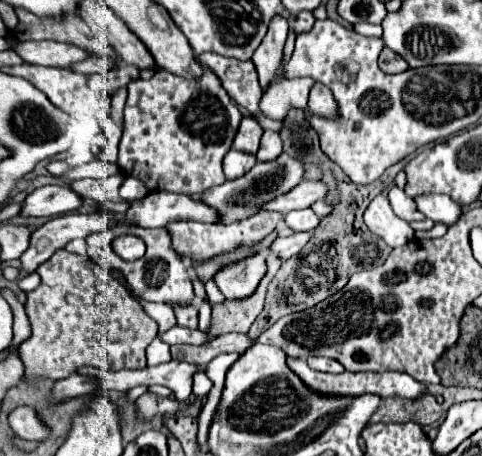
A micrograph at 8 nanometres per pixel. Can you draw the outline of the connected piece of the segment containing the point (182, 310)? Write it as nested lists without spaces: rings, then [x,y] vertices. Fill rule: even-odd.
[[[176,304],[172,306],[176,324],[184,328],[198,328],[198,308],[194,304]]]

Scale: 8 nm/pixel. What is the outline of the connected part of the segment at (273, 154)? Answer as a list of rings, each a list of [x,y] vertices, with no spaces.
[[[266,130],[262,134],[260,150],[258,150],[256,158],[268,162],[268,160],[276,160],[280,154],[282,154],[282,140],[280,140],[280,136],[276,132],[272,132],[272,130]]]

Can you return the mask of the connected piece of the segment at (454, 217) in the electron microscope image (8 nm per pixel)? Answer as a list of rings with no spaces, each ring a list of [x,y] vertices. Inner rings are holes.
[[[442,194],[418,198],[416,204],[418,204],[418,210],[422,214],[426,214],[426,218],[430,218],[434,222],[442,222],[446,226],[456,224],[462,216],[462,208],[456,202],[450,202],[450,198],[442,196]]]

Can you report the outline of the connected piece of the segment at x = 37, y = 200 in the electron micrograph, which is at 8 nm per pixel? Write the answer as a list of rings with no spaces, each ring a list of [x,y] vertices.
[[[42,186],[26,196],[20,216],[60,216],[80,208],[82,200],[68,186]]]

